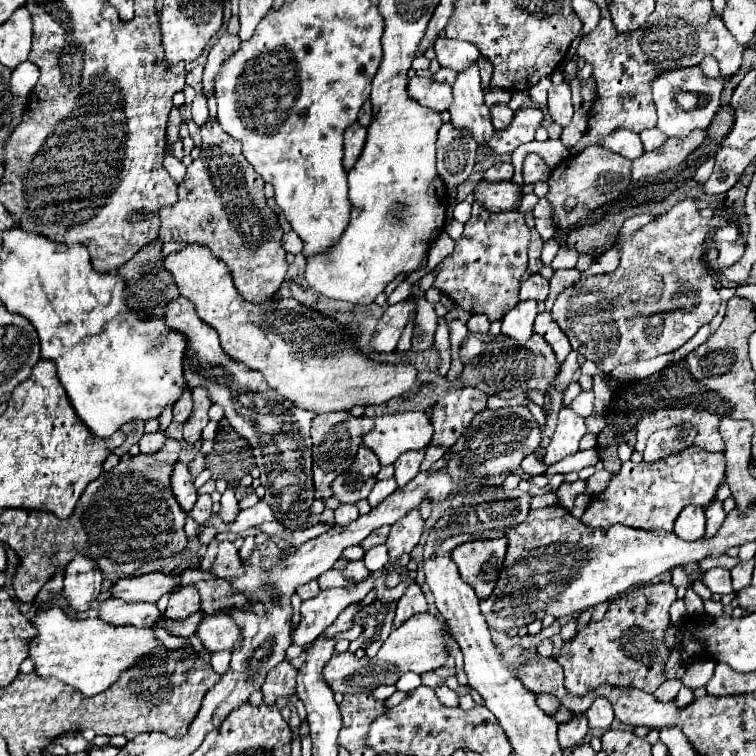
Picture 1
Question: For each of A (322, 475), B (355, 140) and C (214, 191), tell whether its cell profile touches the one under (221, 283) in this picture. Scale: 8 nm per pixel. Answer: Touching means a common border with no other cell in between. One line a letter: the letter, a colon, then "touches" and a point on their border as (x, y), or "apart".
A: touches (332, 411)
B: apart
C: touches (230, 273)

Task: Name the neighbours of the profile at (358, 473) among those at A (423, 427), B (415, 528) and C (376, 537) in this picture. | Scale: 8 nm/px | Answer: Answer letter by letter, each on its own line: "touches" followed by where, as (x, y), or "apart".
A: touches (373, 452)
B: apart
C: apart

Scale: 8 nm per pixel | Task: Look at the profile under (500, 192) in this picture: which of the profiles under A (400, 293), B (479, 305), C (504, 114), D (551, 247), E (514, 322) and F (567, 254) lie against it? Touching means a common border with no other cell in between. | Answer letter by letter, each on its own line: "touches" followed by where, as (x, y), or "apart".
A: apart
B: touches (489, 210)
C: apart
D: apart
E: apart
F: apart

